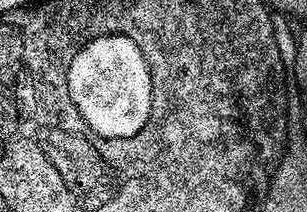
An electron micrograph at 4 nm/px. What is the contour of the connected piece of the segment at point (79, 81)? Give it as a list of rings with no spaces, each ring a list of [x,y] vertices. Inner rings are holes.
[[[122,35],[99,37],[76,51],[68,72],[68,90],[74,107],[86,119],[86,123],[103,137],[129,137],[150,119],[152,114],[152,76],[142,51],[132,40]]]

